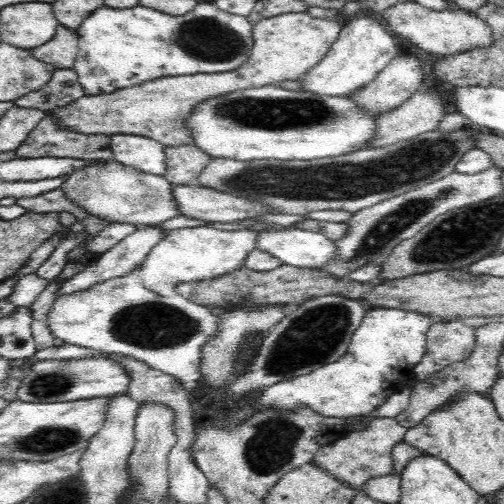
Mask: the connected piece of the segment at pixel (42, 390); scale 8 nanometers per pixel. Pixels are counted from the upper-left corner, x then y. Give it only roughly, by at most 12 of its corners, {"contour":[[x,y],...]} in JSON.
{"contour":[[108,358],[33,361],[21,402],[126,394],[130,377]]}

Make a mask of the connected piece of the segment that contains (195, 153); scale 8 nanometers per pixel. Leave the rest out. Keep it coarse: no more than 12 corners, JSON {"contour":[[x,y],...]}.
{"contour":[[190,144],[166,146],[164,178],[188,185],[210,155]]}

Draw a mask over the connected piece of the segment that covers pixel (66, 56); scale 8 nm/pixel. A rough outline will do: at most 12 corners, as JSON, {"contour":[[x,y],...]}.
{"contour":[[62,24],[29,51],[56,69],[73,69],[79,34]]}

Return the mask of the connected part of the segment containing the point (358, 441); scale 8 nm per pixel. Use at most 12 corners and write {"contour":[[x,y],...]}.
{"contour":[[374,418],[322,446],[312,462],[360,492],[395,478],[407,428]]}

